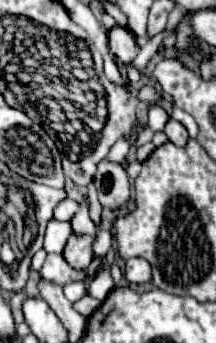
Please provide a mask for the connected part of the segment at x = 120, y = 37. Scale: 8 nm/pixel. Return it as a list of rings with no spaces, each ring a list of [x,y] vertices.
[[[114,26],[114,28],[108,30],[108,38],[110,38],[110,50],[112,50],[112,54],[116,54],[116,58],[120,62],[128,64],[136,58],[138,46],[136,46],[134,36],[128,30],[124,30],[120,26]]]

